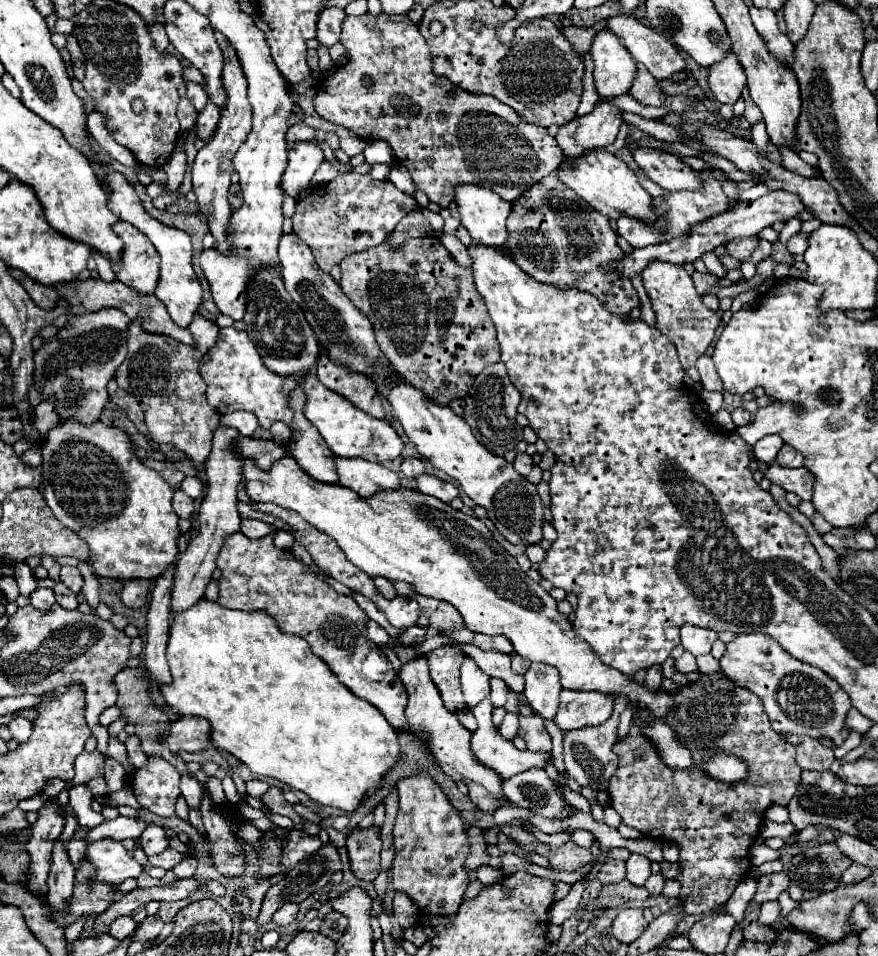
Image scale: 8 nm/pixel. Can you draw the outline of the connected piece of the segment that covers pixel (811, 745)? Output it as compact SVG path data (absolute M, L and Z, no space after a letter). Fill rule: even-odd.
M782 735L786 741L790 741L798 749L796 763L802 769L810 771L826 771L834 763L834 751L830 747L824 747L820 741L806 737L806 735Z

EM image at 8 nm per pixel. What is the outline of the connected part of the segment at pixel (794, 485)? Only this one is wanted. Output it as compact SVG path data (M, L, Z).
M776 463L768 467L766 471L766 477L774 483L774 485L780 485L784 487L786 491L792 491L796 493L800 499L804 501L810 501L812 499L812 487L814 487L814 479L812 475L800 467L800 469L782 469L778 467Z

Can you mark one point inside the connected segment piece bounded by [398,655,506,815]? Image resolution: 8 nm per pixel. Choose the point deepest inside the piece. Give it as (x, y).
(449, 742)

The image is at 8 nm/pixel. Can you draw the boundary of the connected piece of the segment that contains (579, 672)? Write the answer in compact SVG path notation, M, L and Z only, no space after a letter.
M284 457L274 463L274 467L266 473L256 467L254 461L244 461L244 477L246 477L246 493L252 501L258 503L276 503L284 509L296 511L302 519L306 519L310 525L320 529L322 533L330 535L344 551L344 555L362 571L366 571L370 577L386 577L390 581L406 581L414 587L418 595L440 599L452 603L466 627L472 633L482 635L504 635L510 639L514 653L532 661L532 663L546 663L558 669L560 683L564 689L570 691L600 691L606 695L624 695L628 697L628 705L634 705L634 723L640 723L642 735L648 737L648 741L654 743L660 759L670 769L692 769L698 767L690 755L690 751L684 747L684 743L678 737L678 731L666 723L666 717L670 711L676 711L676 701L666 691L650 691L646 683L638 683L628 675L622 675L618 669L612 669L610 665L604 665L596 651L584 641L578 639L574 633L570 621L566 615L562 615L556 607L556 601L552 595L542 589L538 583L534 583L516 563L516 559L506 553L498 541L494 541L488 527L462 511L454 511L450 505L440 503L434 497L422 495L414 489L398 489L398 491L380 491L372 499L364 499L358 493L354 493L348 487L342 485L326 485L316 479L310 479L300 465L296 465L294 459Z

